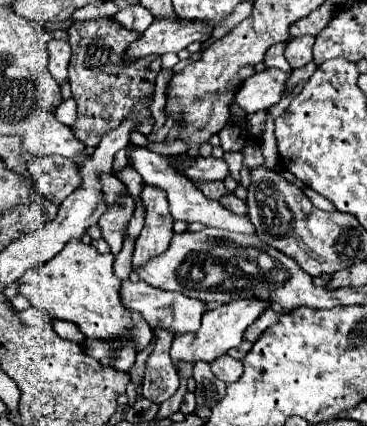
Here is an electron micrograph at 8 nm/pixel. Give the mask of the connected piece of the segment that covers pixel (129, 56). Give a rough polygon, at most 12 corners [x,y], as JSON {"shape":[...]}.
{"shape":[[155,19],[125,51],[131,63],[179,53],[213,31],[207,23]]}

